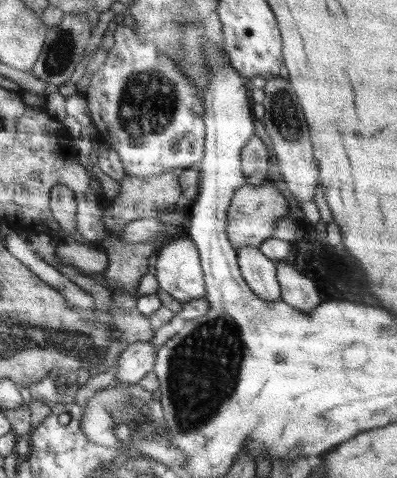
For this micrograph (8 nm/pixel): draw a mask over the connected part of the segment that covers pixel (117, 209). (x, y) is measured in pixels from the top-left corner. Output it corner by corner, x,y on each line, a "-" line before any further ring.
173,171
161,172
157,175
139,177
125,173
120,183
119,194
113,199
111,206
104,210
104,224
110,234
119,236
122,229
132,221
143,218
155,218
167,212
177,204
182,196
179,175

